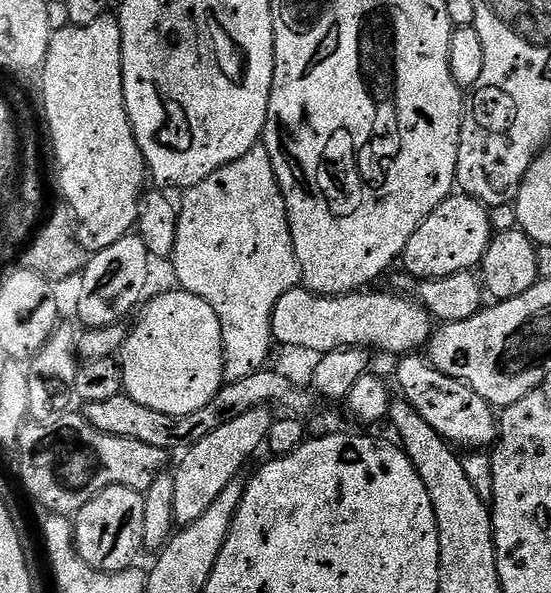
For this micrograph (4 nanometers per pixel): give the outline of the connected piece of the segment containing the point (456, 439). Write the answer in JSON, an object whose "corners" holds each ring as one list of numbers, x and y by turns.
{"corners":[[405,355,398,361,401,361,397,365,400,396,415,407,415,411,419,411,441,437,465,451,485,451,496,442,498,414,494,406,484,401,470,385,443,375,443,371,436,369,424,356]]}

